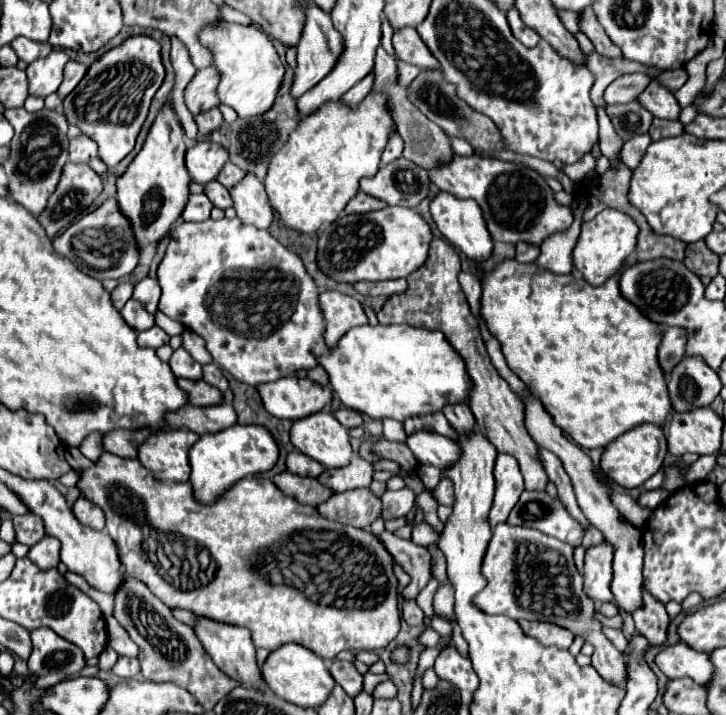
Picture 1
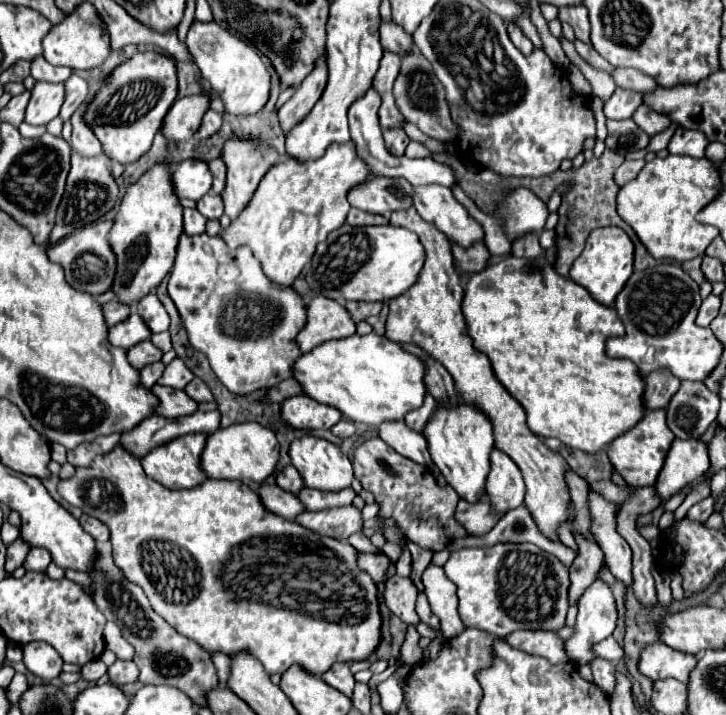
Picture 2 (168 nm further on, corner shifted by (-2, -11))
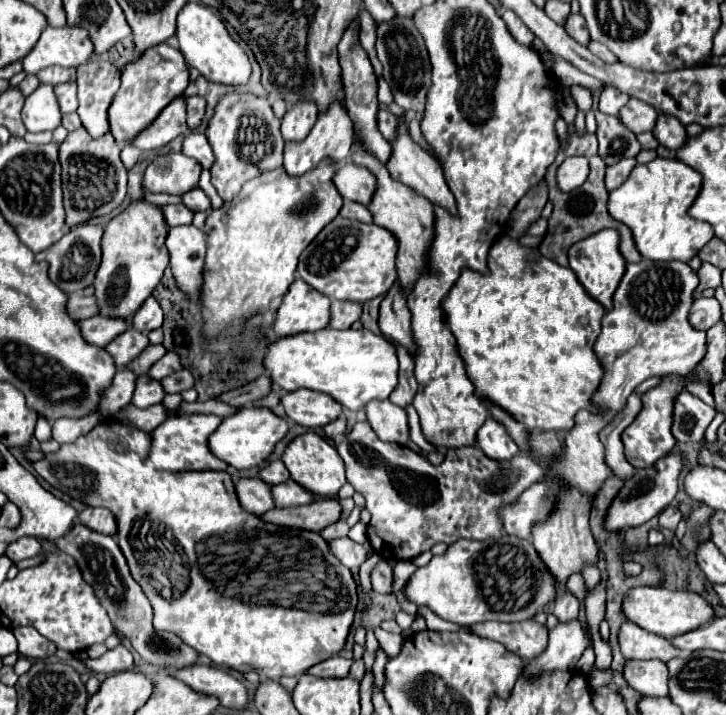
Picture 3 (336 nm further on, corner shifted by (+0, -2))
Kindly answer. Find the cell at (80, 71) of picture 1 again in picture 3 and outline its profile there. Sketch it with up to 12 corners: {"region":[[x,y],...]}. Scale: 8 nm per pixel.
{"region":[[76,84],[54,86],[62,114],[76,112]]}

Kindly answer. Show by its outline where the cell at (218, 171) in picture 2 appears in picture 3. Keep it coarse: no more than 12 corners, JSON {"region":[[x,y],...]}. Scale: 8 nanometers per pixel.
{"region":[[190,132],[182,152],[202,168],[214,162],[212,148],[202,132]]}

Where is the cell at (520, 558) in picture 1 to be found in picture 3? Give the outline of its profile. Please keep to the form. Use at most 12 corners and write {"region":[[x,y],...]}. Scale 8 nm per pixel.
{"region":[[458,540],[404,596],[442,620],[520,622],[552,602],[532,542]]}

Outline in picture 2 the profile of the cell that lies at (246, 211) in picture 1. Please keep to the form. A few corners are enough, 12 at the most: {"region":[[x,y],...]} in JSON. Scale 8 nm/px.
{"region":[[230,143],[224,211],[236,219],[278,153]]}

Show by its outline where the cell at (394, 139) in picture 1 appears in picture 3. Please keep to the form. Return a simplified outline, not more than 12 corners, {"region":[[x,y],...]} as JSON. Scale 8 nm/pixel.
{"region":[[386,110],[378,112],[378,130],[386,140],[396,136],[398,118]]}

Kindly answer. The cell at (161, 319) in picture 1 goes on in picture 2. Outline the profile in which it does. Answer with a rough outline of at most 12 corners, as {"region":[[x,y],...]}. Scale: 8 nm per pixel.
{"region":[[168,331],[154,333],[150,337],[162,351],[172,349],[172,339]]}

